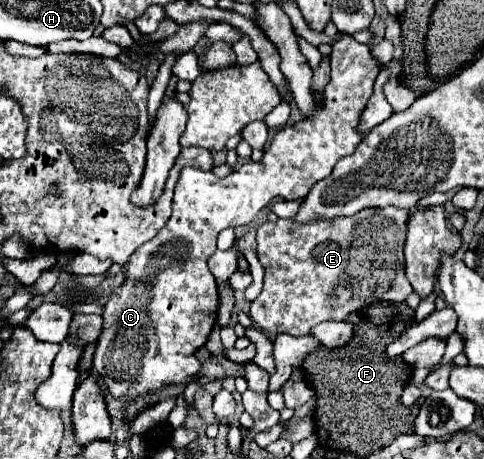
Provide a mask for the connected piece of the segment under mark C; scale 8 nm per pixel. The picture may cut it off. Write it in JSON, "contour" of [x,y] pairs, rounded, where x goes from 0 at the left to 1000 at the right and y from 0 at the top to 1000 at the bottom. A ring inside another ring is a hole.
{"contour":[[[711,78],[686,100],[686,170],[669,192],[669,235],[649,248],[649,257],[624,261],[607,275],[583,279],[558,322],[545,331],[537,353],[508,353],[496,370],[483,370],[467,388],[446,388],[438,375],[417,375],[384,362],[364,397],[355,471],[343,492],[318,514],[310,527],[293,532],[269,562],[264,588],[252,623],[244,623],[227,654],[215,667],[215,710],[198,741],[194,793],[190,802],[202,810],[223,850],[248,871],[273,871],[306,850],[326,850],[343,837],[380,837],[409,806],[413,784],[401,776],[409,758],[417,758],[438,723],[450,675],[450,627],[446,606],[430,584],[430,562],[446,549],[446,519],[463,497],[512,488],[537,458],[545,458],[566,431],[607,436],[628,431],[645,405],[682,383],[694,353],[711,340],[723,340],[744,314],[748,296],[740,292],[744,248],[769,209],[773,174],[777,174],[777,139],[769,131],[764,105],[756,96],[736,92],[727,78]]]}

